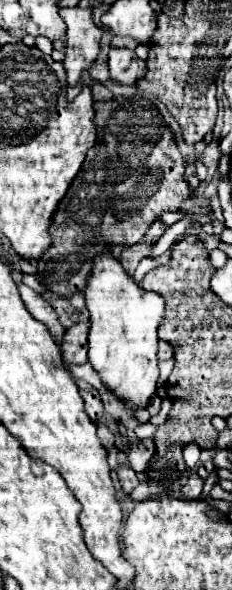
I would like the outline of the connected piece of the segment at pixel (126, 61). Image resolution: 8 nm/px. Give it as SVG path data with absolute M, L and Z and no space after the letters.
M111 49L107 63L111 81L117 85L133 87L147 73L145 61L139 59L131 49Z

